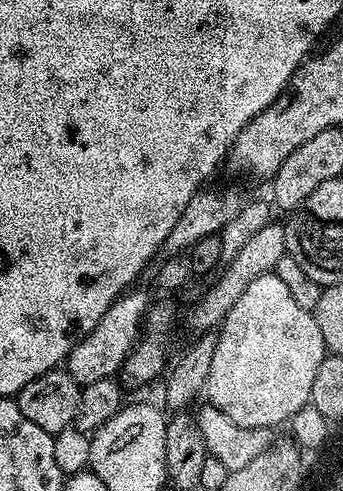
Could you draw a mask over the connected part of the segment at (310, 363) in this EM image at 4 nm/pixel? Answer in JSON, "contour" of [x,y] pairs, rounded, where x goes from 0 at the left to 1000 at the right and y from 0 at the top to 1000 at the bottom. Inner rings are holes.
{"contour":[[[787,554],[752,568],[741,568],[741,576],[729,576],[729,585],[717,585],[717,593],[706,593],[706,609],[694,609],[694,617],[682,617],[682,625],[671,625],[671,633],[656,642],[653,652],[641,656],[630,688],[636,690],[636,707],[624,707],[624,731],[612,737],[601,809],[615,825],[636,829],[636,837],[647,837],[647,845],[671,845],[671,853],[682,853],[682,862],[694,862],[706,870],[793,874],[808,870],[805,866],[822,864],[825,868],[831,862],[845,859],[883,825],[907,819],[915,764],[927,764],[927,747],[939,747],[950,725],[939,674],[927,674],[918,644],[901,631],[869,625],[869,617],[857,617],[857,609],[845,603],[845,593],[822,578],[822,568],[805,564],[802,554]]]}

